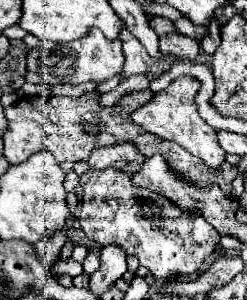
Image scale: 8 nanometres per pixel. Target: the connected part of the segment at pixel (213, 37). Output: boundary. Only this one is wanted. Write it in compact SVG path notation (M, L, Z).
M218 18L210 20L210 24L208 24L208 34L202 38L200 46L202 46L202 50L204 50L206 54L214 52L214 48L220 46L220 22L218 22Z

